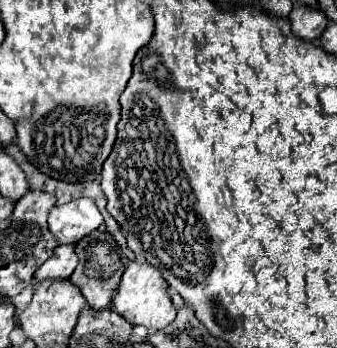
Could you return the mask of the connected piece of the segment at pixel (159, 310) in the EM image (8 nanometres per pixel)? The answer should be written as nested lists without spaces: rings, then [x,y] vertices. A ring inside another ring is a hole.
[[[136,260],[130,262],[124,270],[112,308],[120,316],[124,316],[130,324],[142,324],[150,330],[162,330],[176,318],[176,308],[168,296],[168,282],[162,278],[162,272],[146,262],[136,262]]]

